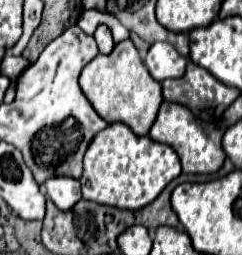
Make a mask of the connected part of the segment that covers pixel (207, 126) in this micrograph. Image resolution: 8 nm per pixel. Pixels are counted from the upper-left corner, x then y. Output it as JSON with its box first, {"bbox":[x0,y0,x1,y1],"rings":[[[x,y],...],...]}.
{"bbox":[150,102,226,174],"rings":[[[162,102],[158,118],[150,128],[152,140],[168,144],[176,150],[182,162],[182,172],[186,174],[210,174],[224,164],[226,154],[222,150],[222,134],[224,134],[222,126],[204,122],[204,120],[200,122],[198,116],[194,116],[186,106],[176,102]]]}

